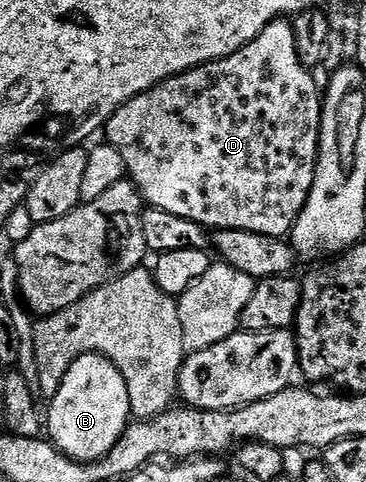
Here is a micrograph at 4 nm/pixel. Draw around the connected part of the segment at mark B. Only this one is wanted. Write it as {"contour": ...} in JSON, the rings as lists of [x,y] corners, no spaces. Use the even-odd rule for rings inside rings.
{"contour":[[[85,355],[72,361],[60,389],[49,403],[50,411],[48,407],[44,415],[44,431],[49,442],[69,459],[81,463],[94,463],[104,458],[112,445],[120,441],[132,419],[128,385],[124,385],[120,369],[103,355]]]}

